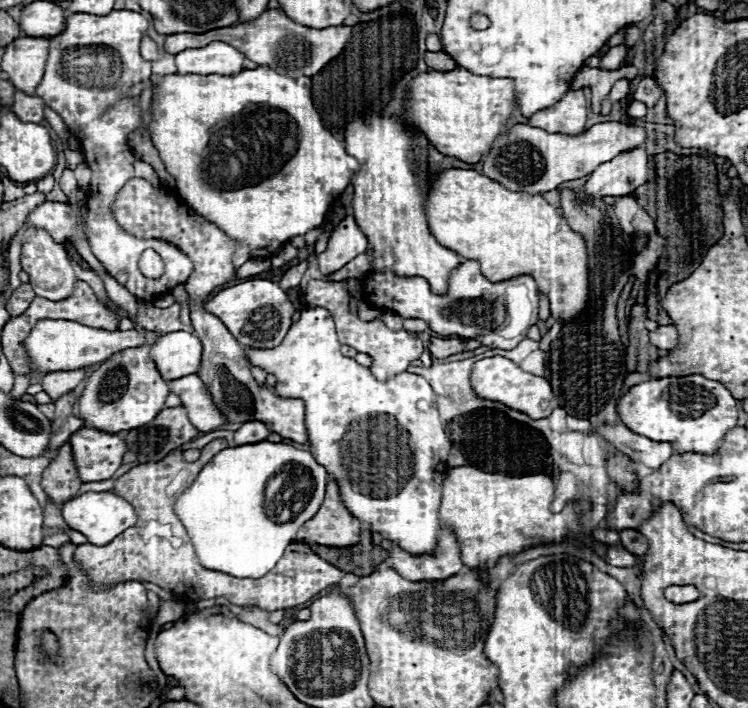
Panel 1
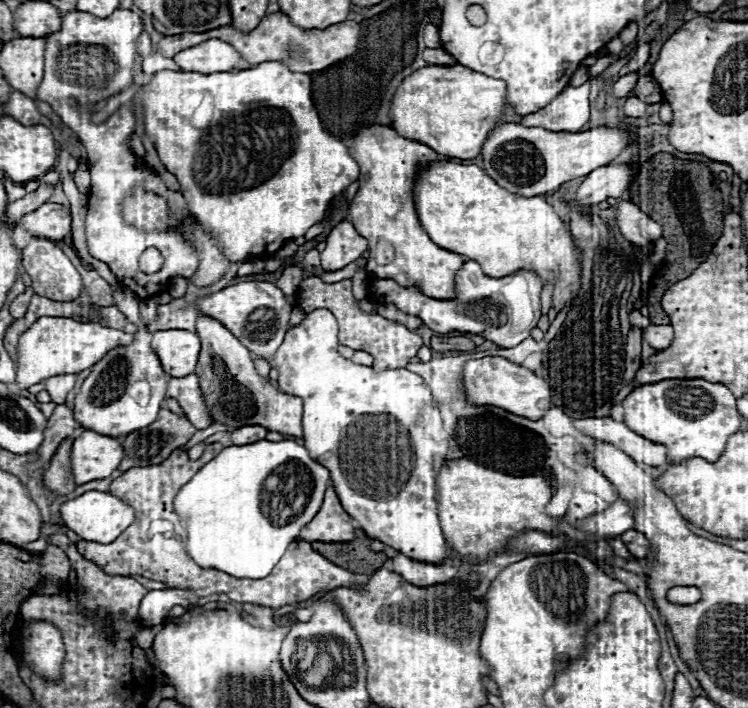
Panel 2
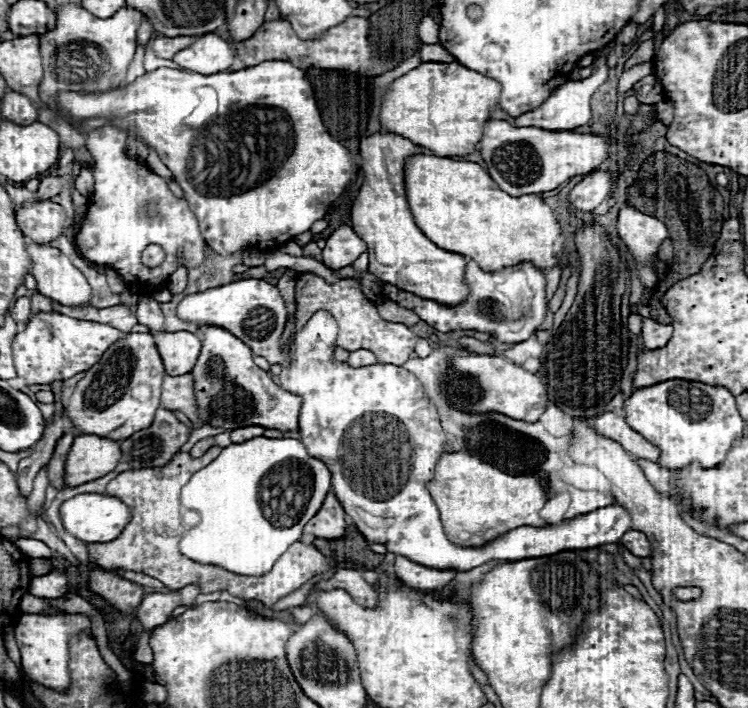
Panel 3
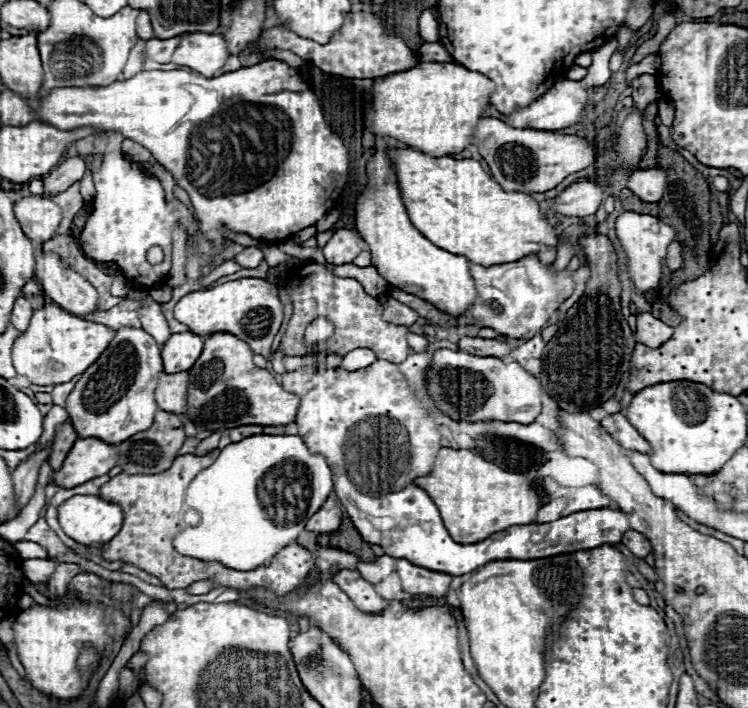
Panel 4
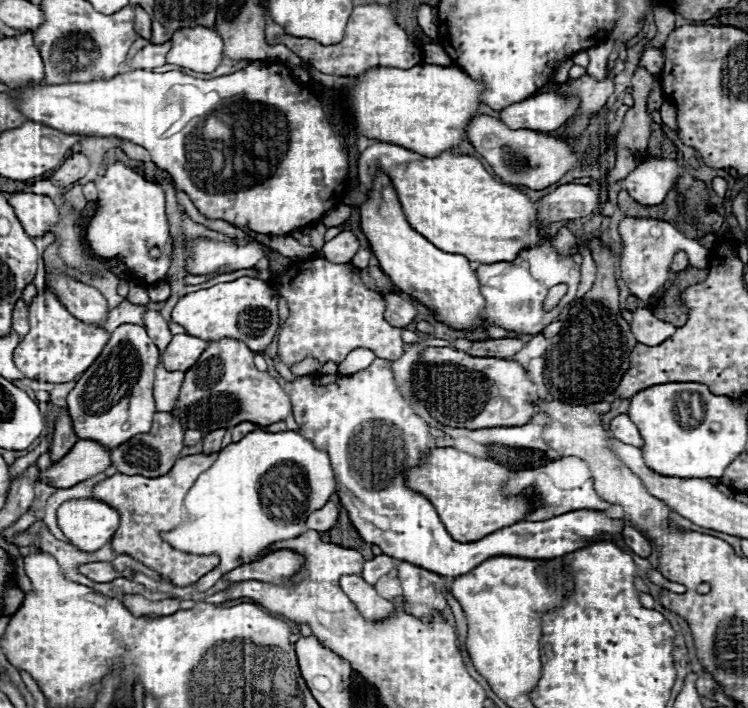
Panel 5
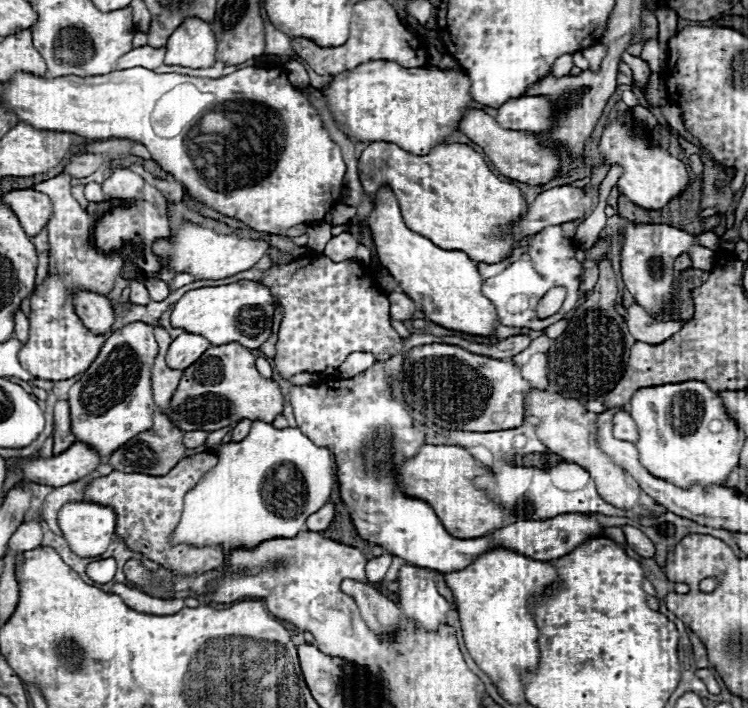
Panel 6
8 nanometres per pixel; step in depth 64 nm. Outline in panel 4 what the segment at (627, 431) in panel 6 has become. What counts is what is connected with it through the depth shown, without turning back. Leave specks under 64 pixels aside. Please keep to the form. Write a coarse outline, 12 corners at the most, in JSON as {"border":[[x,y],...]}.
{"border":[[608,414],[600,426],[626,450],[650,454],[652,446],[624,414]]}

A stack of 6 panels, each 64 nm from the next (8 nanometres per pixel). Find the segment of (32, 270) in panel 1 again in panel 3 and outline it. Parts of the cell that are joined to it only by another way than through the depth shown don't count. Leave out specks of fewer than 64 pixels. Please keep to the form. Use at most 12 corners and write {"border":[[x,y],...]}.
{"border":[[28,244],[30,274],[62,306],[90,304],[90,286],[48,244]]}

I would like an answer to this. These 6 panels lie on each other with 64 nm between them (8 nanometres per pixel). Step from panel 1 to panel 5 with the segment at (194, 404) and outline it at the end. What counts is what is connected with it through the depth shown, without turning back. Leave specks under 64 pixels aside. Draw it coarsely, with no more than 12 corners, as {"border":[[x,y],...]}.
{"border":[[158,364],[154,400],[160,412],[176,408],[184,372]]}

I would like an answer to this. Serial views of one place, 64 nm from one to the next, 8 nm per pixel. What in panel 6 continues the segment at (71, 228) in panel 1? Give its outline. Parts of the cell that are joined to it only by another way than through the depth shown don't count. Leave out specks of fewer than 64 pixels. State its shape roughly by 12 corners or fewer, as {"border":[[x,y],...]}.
{"border":[[32,188],[2,200],[28,236],[40,234],[54,214],[50,198]]}

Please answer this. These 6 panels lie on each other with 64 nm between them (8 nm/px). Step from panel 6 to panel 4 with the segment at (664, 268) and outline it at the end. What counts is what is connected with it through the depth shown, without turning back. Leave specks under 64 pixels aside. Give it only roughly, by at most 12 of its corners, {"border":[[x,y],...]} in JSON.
{"border":[[624,210],[616,234],[640,292],[658,288],[674,230]]}

